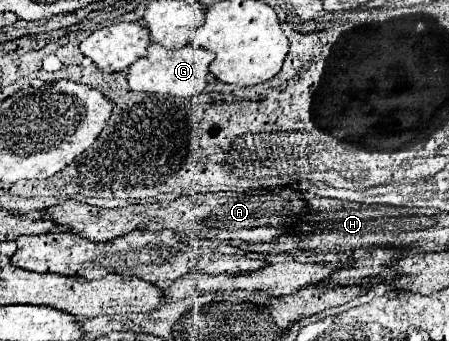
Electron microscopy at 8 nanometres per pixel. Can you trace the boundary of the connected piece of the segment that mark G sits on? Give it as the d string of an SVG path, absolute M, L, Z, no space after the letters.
M149 44L147 56L135 60L127 70L129 88L135 92L153 92L153 94L169 94L169 96L195 96L201 94L207 86L209 64L215 58L213 52L199 46L183 46L181 50L167 50L161 44Z

